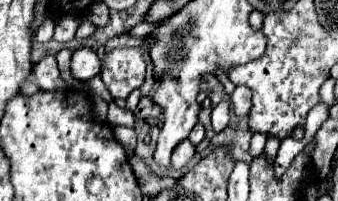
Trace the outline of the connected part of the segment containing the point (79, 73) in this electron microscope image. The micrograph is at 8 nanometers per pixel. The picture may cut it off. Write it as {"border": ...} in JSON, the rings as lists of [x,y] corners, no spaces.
{"border":[[[82,47],[72,55],[72,77],[78,81],[90,81],[100,73],[100,59],[96,51]]]}

